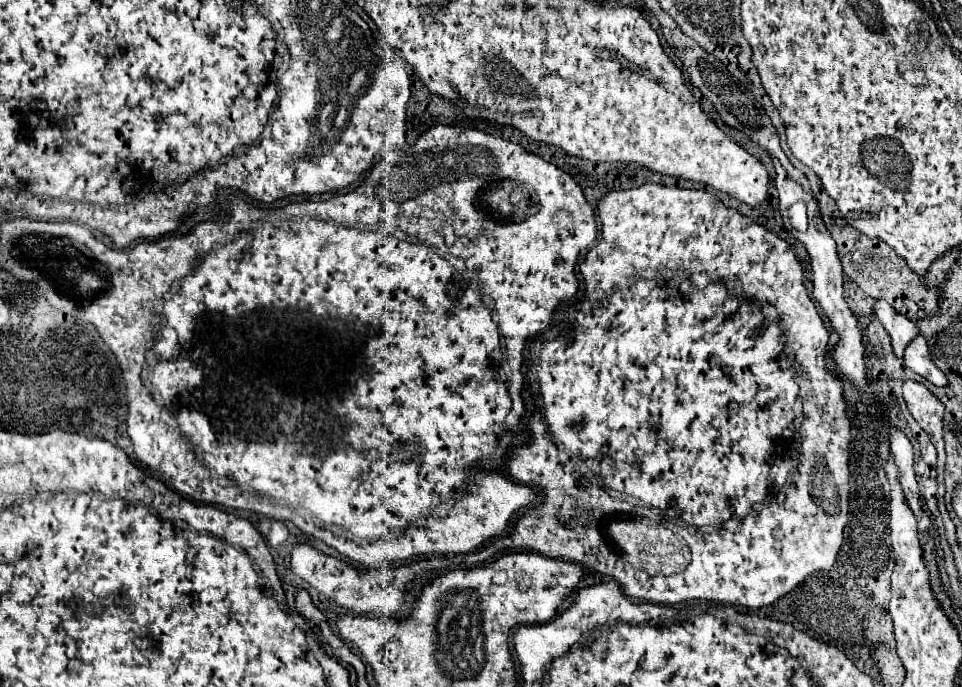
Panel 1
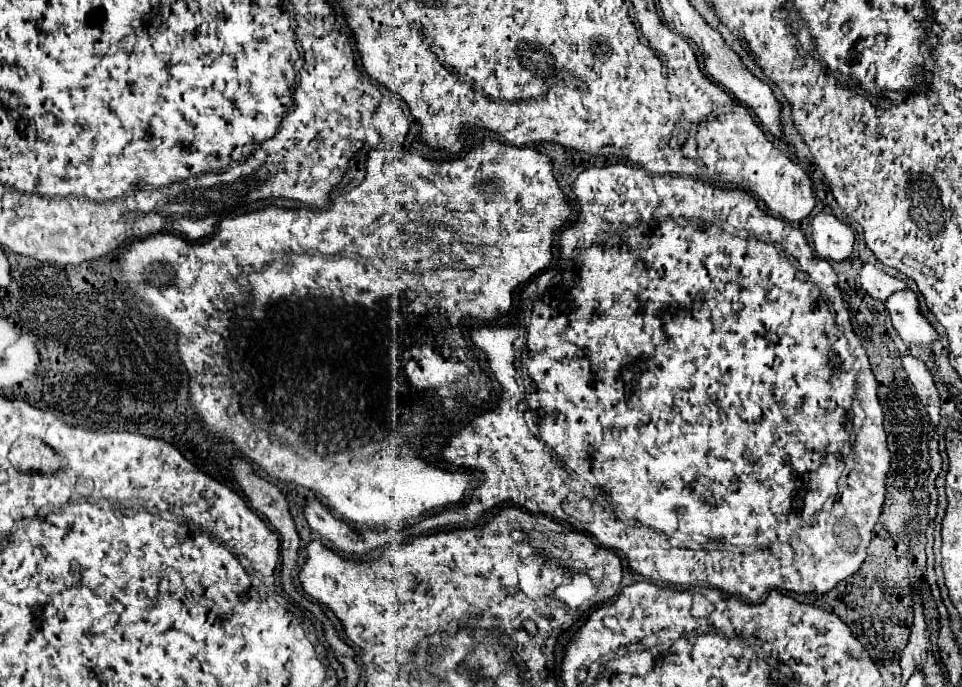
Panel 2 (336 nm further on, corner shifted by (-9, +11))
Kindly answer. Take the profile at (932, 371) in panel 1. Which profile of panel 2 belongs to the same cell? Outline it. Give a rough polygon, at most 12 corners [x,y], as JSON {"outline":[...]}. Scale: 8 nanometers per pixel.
{"outline":[[910,289],[884,305],[904,343],[934,345],[934,327]]}

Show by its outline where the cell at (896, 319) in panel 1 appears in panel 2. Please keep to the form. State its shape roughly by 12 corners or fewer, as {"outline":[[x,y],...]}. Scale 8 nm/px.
{"outline":[[872,263],[860,269],[862,287],[884,301],[892,291],[906,289],[902,277],[886,275]]}

